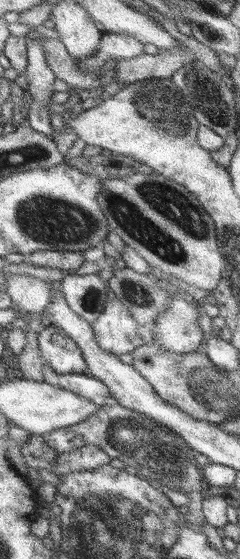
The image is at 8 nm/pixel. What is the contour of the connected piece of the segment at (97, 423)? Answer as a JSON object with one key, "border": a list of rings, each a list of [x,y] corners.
{"border":[[[122,404],[104,406],[81,424],[49,433],[43,438],[60,455],[74,451],[79,443],[96,445],[96,447],[102,447],[113,458],[124,461],[131,470],[139,472],[143,478],[159,481],[166,489],[170,487],[185,494],[197,490],[203,494],[206,493],[200,479],[194,479],[194,475],[198,475],[198,469],[200,469],[196,467],[199,463],[196,463],[196,457],[192,455],[196,451],[180,437],[180,434],[153,417],[148,417],[145,413]]]}

